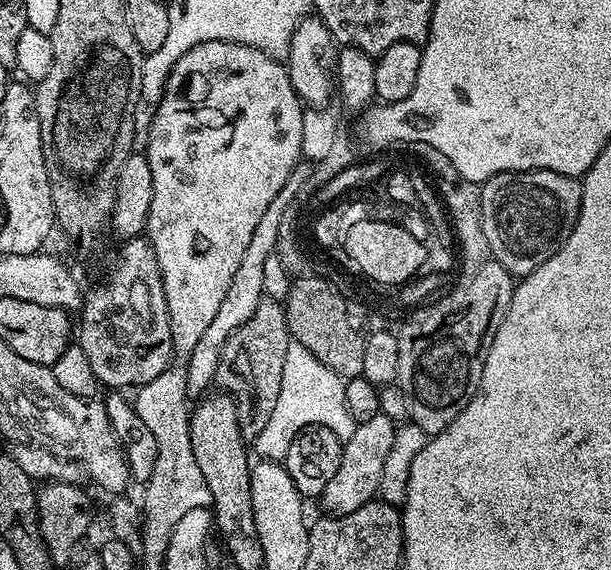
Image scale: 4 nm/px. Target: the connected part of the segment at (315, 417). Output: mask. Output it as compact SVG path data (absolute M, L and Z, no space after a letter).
M295 343L289 344L282 366L278 401L274 406L273 415L267 420L266 427L254 440L255 456L266 461L283 462L284 456L290 451L290 443L294 443L298 434L311 425L330 427L330 431L334 431L334 435L338 435L341 441L348 441L350 435L354 435L357 424L346 411L344 383L345 378L330 371L330 367L318 363L318 359L314 359L314 355L306 351L306 347Z

